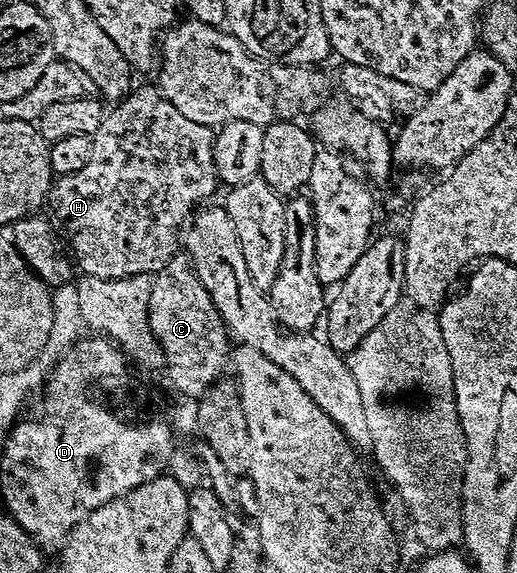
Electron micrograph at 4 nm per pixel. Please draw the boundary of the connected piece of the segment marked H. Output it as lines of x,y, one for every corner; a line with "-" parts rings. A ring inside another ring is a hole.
155,87
132,88
122,101
110,108
104,112
101,127
97,127
90,137
89,159
85,167
64,177
56,176
45,202
52,226
69,249
71,244
70,252
78,272
102,281
159,273
161,267
180,252
181,230
200,206
214,198
211,196
217,186
216,130
212,126
185,119
185,115
181,115
181,111
177,111
177,107
173,107
173,103
169,103

